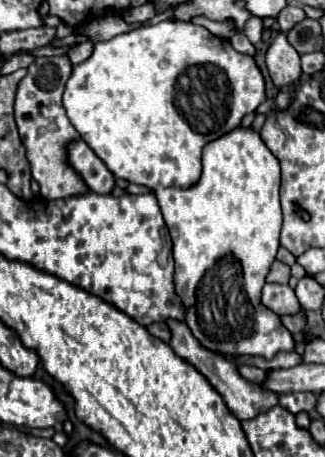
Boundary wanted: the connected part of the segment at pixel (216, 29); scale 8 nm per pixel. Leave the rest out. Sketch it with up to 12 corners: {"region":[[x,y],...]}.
{"region":[[204,16],[191,23],[204,26],[213,35],[229,40],[236,33],[232,24],[211,21]]}

